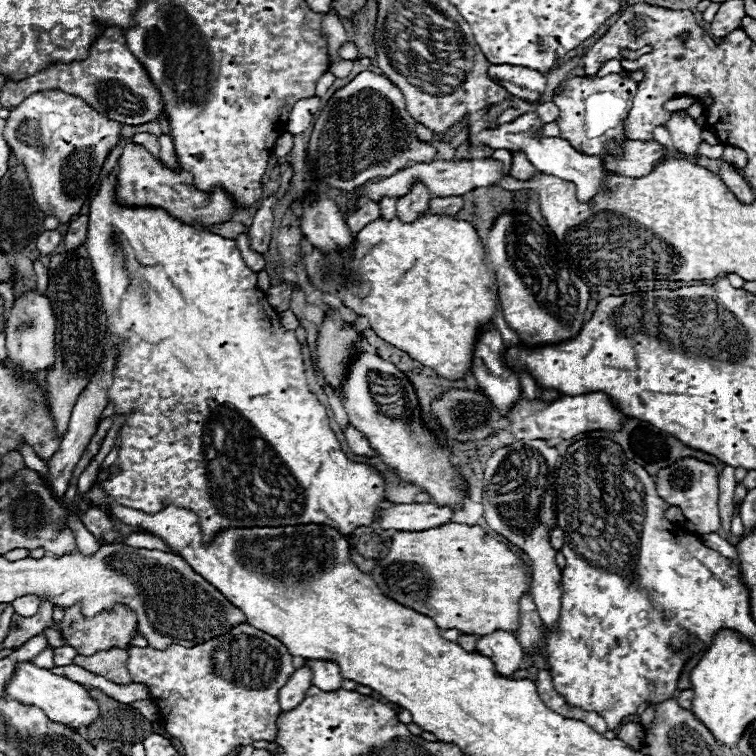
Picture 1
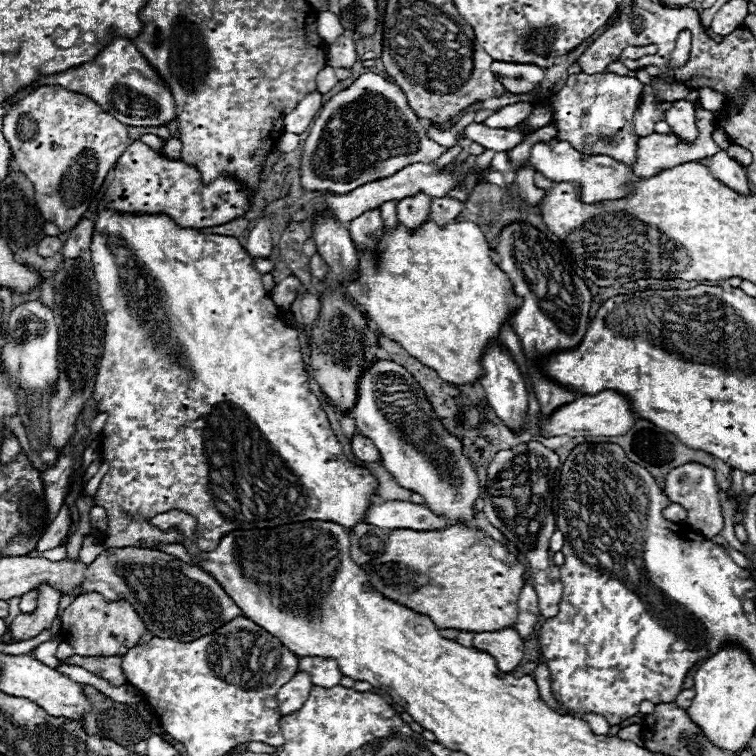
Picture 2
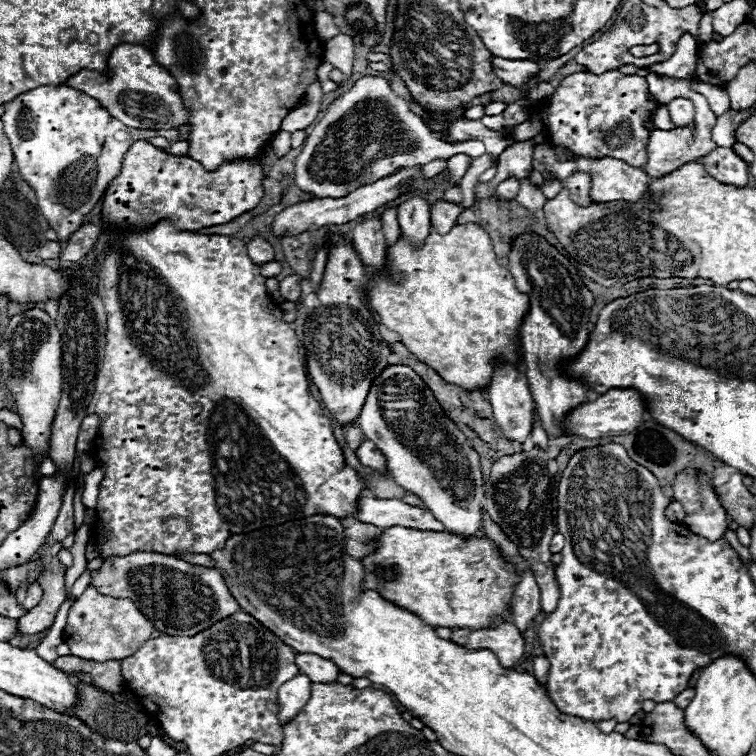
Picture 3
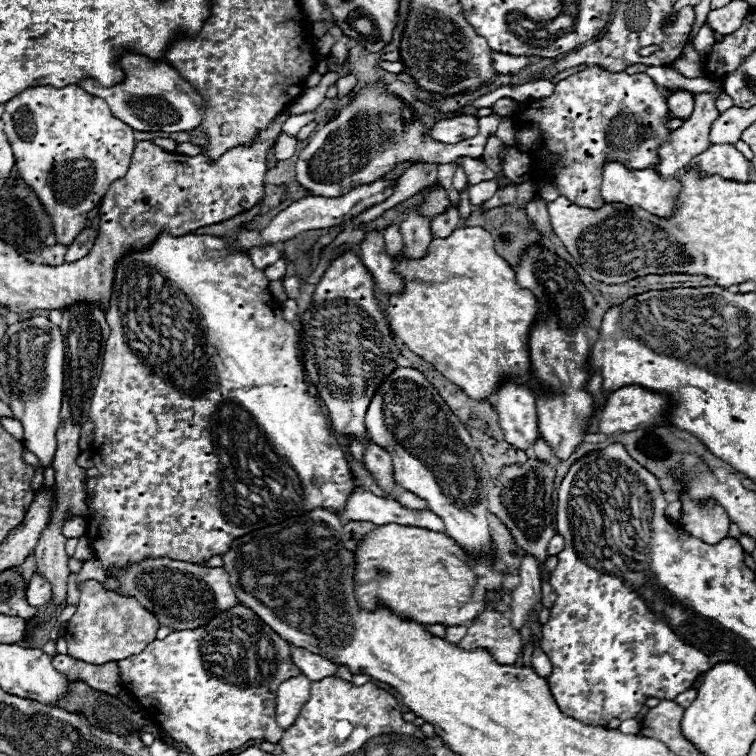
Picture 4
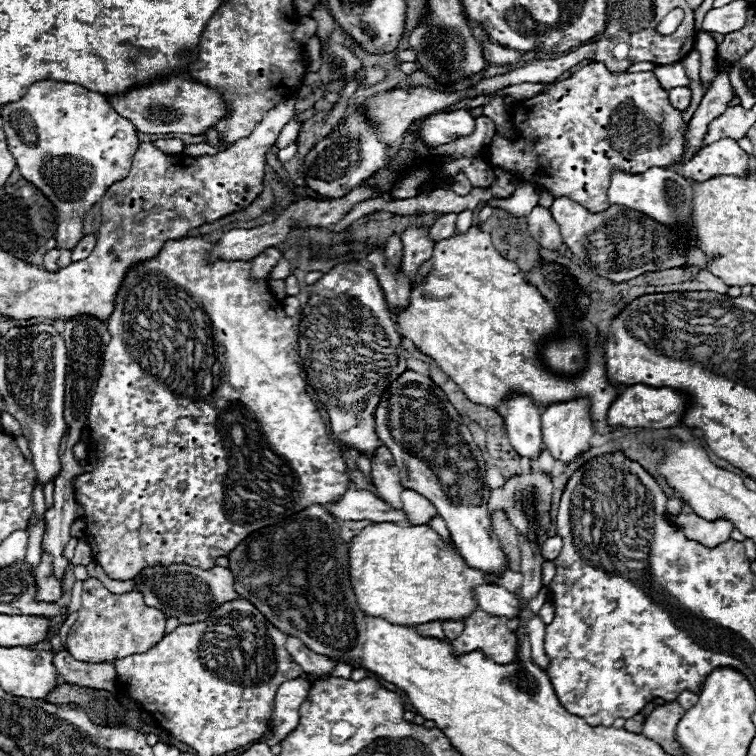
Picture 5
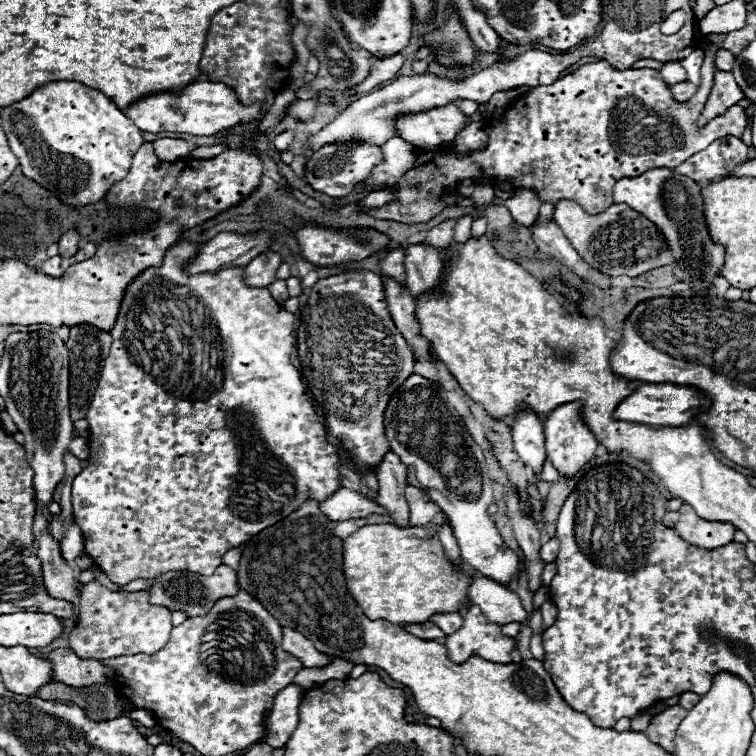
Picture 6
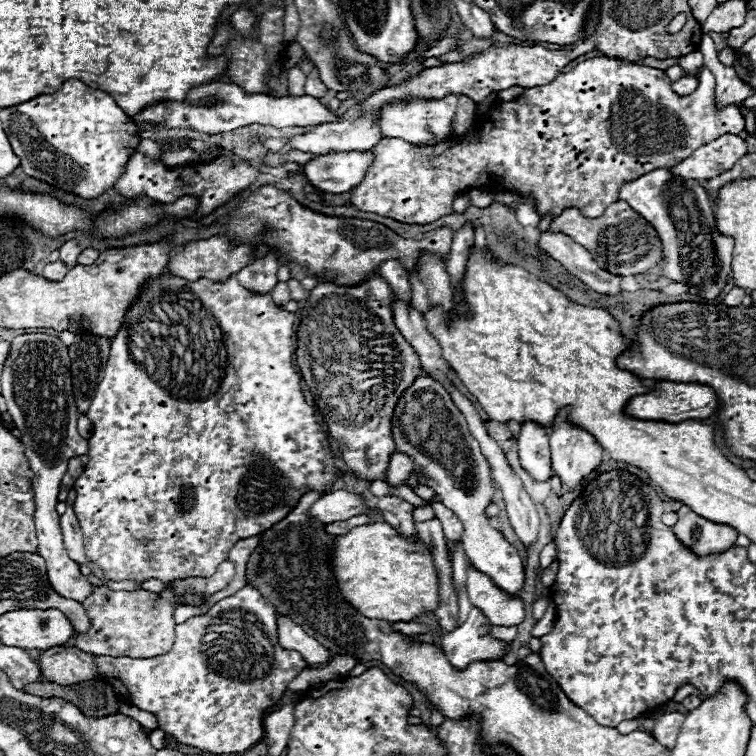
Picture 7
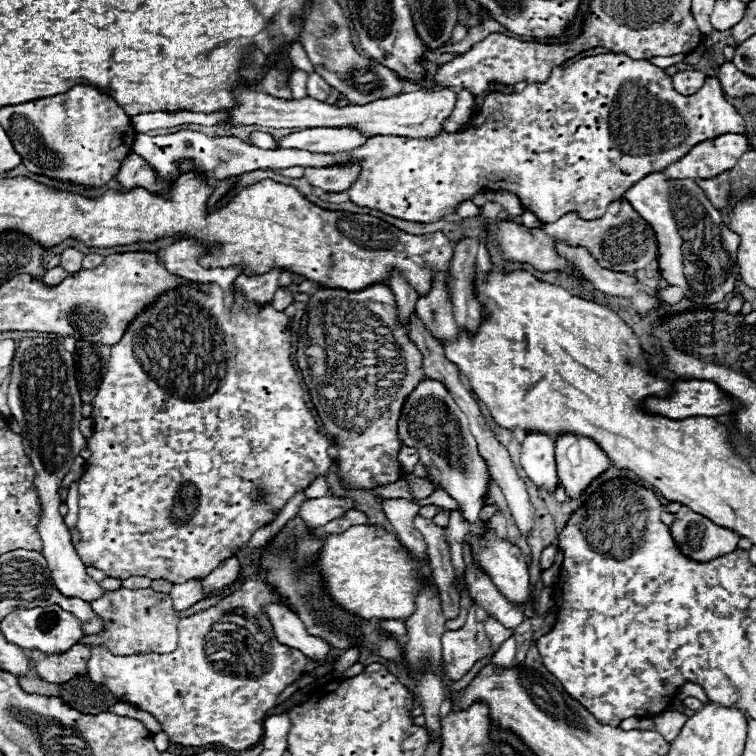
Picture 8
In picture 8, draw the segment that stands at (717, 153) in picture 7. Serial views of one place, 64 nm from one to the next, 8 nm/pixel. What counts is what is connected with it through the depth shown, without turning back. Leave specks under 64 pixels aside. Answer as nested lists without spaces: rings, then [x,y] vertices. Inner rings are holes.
[[[724,134],[714,140],[696,144],[684,158],[664,168],[670,180],[682,178],[708,178],[734,168],[736,160],[748,150],[748,142],[742,134]]]

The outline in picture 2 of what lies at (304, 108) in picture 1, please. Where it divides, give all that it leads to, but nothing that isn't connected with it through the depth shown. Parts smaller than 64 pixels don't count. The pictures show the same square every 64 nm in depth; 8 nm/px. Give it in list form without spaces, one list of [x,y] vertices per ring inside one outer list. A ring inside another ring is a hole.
[[[312,92],[308,94],[286,118],[284,118],[284,130],[286,132],[294,132],[294,134],[302,134],[312,120],[316,118],[316,114],[322,108],[322,94],[320,92]]]

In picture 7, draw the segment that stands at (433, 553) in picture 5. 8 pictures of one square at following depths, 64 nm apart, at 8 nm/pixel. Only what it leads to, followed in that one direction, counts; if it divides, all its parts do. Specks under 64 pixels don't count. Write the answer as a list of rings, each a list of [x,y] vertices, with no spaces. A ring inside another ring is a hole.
[[[364,524],[354,528],[346,536],[338,536],[332,556],[332,566],[342,596],[366,618],[388,620],[388,622],[396,622],[396,620],[412,622],[424,612],[434,612],[440,604],[440,596],[438,596],[440,582],[436,576],[430,548],[422,540],[400,536],[390,524]]]

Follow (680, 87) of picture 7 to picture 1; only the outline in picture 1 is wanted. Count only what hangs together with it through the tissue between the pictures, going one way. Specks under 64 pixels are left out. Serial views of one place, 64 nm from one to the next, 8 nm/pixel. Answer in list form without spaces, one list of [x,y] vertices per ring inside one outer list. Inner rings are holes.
[[[686,110],[682,112],[674,112],[672,118],[668,120],[668,130],[672,134],[672,144],[676,150],[684,152],[684,156],[696,164],[698,156],[698,146],[702,142],[700,134],[702,128],[696,124],[696,120],[692,120]]]

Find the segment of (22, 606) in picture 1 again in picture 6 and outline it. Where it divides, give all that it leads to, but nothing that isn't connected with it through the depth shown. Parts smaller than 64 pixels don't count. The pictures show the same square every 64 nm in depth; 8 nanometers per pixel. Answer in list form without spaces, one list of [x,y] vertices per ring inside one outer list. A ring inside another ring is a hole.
[[[48,530],[40,538],[38,558],[42,562],[42,580],[44,580],[48,596],[78,604],[80,598],[76,594],[76,588],[80,586],[80,582],[74,578],[74,570],[62,558],[54,538],[48,536]]]

